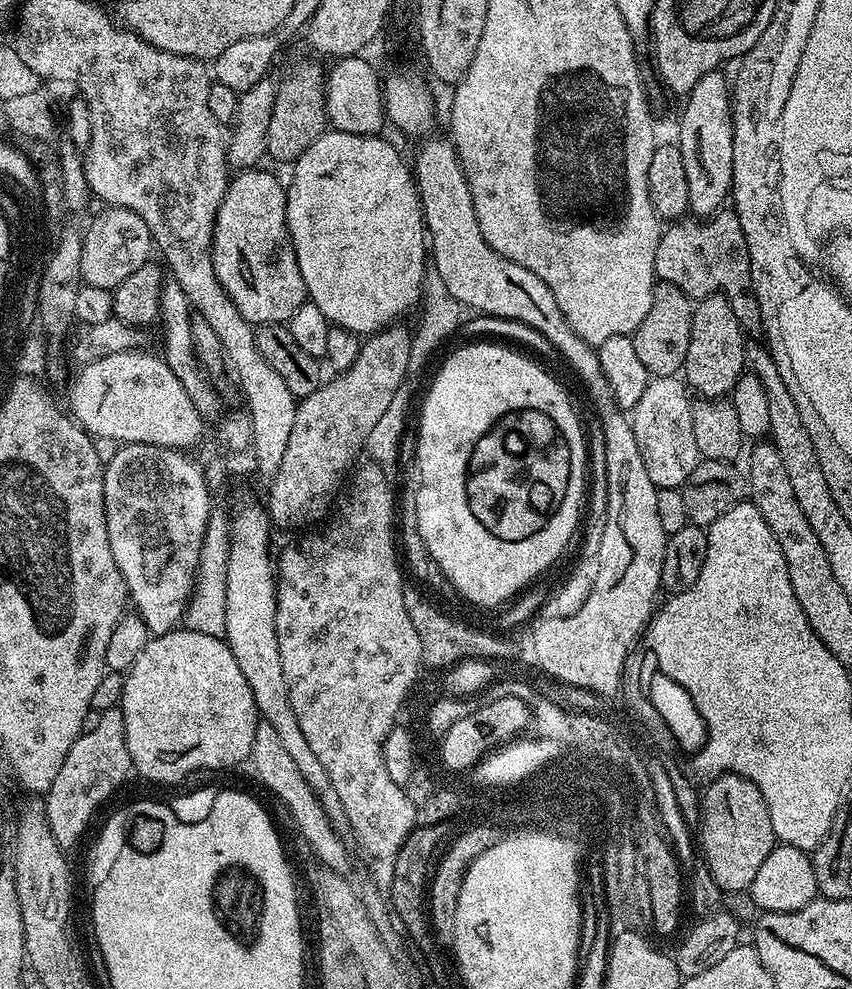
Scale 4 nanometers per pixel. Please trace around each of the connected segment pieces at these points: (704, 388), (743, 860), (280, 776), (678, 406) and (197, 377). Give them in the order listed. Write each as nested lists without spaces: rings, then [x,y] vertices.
[[[721,292],[695,301],[690,322],[690,346],[686,346],[686,358],[682,369],[687,387],[700,398],[727,397],[738,378],[746,371],[745,339],[744,329],[741,328],[738,318],[734,318],[734,310]]]
[[[733,772],[717,776],[703,789],[700,802],[700,848],[708,863],[707,875],[721,893],[747,893],[754,882],[754,874],[771,854],[778,841],[774,826],[770,826],[770,810],[762,798],[762,790],[746,778]]]
[[[264,721],[255,728],[250,764],[253,764],[261,782],[286,806],[301,836],[313,854],[324,864],[322,866],[329,871],[347,871],[348,852],[343,844],[343,837],[333,830],[331,821],[322,810],[319,795],[315,789],[306,786],[306,780],[299,773],[293,758],[283,749],[274,726]]]
[[[657,376],[649,379],[646,390],[630,409],[630,419],[634,426],[634,438],[638,438],[638,450],[642,450],[642,462],[646,462],[646,474],[657,489],[680,488],[690,478],[701,459],[698,446],[694,442],[694,422],[692,421],[693,401],[683,379],[676,376]]]
[[[167,277],[164,281],[162,294],[159,298],[159,327],[162,326],[162,342],[164,352],[162,358],[174,372],[174,376],[182,382],[182,388],[189,395],[190,402],[193,403],[194,410],[197,410],[198,416],[202,418],[205,425],[212,425],[212,422],[219,423],[224,416],[222,414],[222,402],[217,390],[208,380],[207,371],[202,367],[193,344],[193,333],[191,331],[191,304],[188,296],[182,293],[182,288],[177,280]]]

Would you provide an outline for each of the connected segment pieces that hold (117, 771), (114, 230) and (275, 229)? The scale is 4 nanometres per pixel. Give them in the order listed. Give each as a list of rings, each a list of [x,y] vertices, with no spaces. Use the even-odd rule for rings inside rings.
[[[117,706],[102,712],[95,731],[81,733],[70,746],[62,770],[54,777],[50,790],[43,801],[44,813],[50,830],[61,848],[71,850],[80,840],[80,835],[88,828],[92,815],[100,808],[100,803],[133,771],[132,759],[126,746],[126,722],[122,710]]]
[[[111,206],[103,209],[101,216],[96,216],[89,226],[88,232],[83,233],[84,245],[82,246],[82,262],[80,263],[80,275],[83,283],[99,288],[114,290],[138,266],[149,263],[153,255],[154,245],[150,230],[146,230],[146,222],[134,214],[134,210],[125,208],[113,208]]]
[[[257,166],[240,170],[228,181],[228,189],[222,198],[222,206],[218,206],[214,238],[212,239],[212,261],[214,274],[218,274],[218,282],[222,282],[222,290],[238,306],[238,314],[246,318],[254,326],[261,324],[284,324],[306,302],[302,270],[298,270],[298,258],[294,254],[292,239],[288,233],[286,206],[288,194],[285,185],[272,172],[263,172]]]

